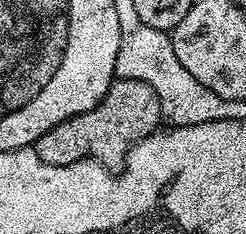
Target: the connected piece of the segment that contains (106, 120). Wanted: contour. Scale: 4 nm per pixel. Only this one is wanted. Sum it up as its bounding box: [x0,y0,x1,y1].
[32,78,163,173]

